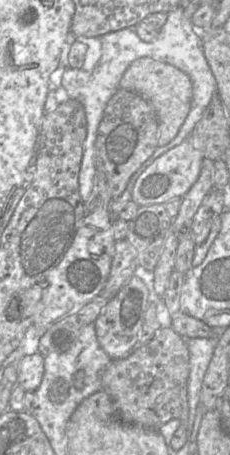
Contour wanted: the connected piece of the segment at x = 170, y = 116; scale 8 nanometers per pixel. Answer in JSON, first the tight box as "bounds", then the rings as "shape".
{"bounds":[119,57,192,146],"shape":[[[149,57],[133,61],[123,74],[119,88],[134,91],[143,96],[155,109],[158,117],[158,146],[165,146],[178,134],[183,125],[192,99],[190,78],[178,68]]]}

